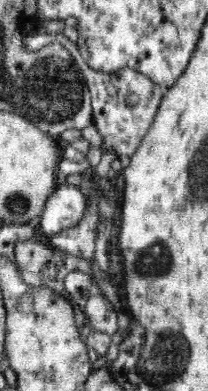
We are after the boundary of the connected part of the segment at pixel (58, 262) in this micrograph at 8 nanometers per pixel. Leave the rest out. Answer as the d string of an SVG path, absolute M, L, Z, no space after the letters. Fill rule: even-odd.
M22 239L16 243L16 266L26 285L53 289L66 299L70 299L64 285L68 273L84 272L94 282L89 259L65 254L35 239Z

